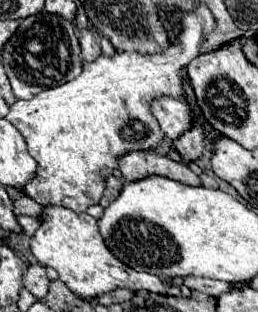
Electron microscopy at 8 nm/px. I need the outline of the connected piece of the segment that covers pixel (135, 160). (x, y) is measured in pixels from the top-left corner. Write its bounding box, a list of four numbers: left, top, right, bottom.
[119,150,201,186]

